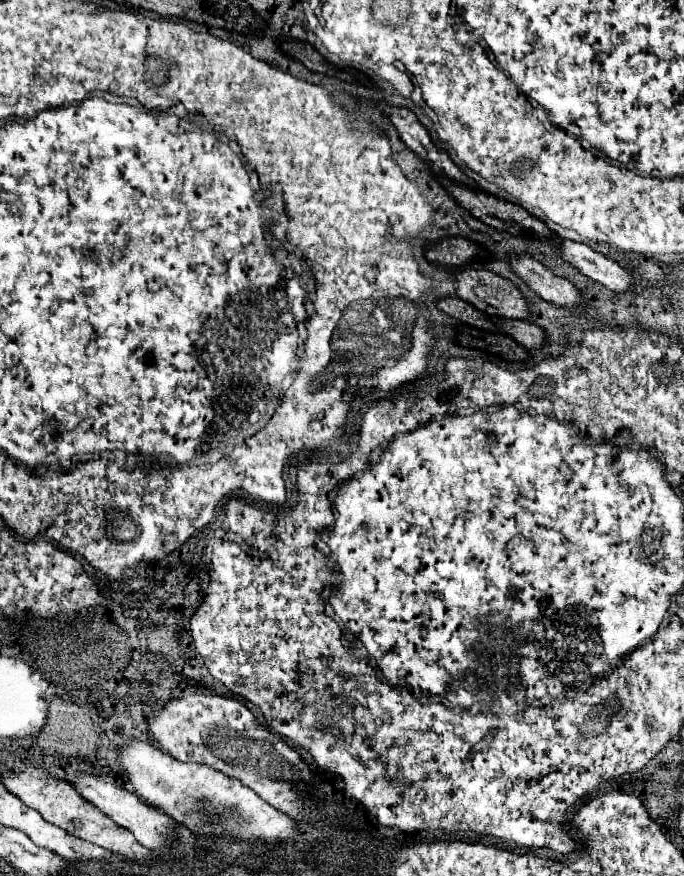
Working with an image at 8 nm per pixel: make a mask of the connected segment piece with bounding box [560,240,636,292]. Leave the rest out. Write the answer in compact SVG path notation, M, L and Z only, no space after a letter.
M564 240L562 248L560 248L560 254L566 262L576 266L580 272L590 276L592 280L602 282L606 288L610 288L614 292L634 290L636 280L632 278L632 274L628 274L618 262L606 258L600 252L594 252L586 244Z

